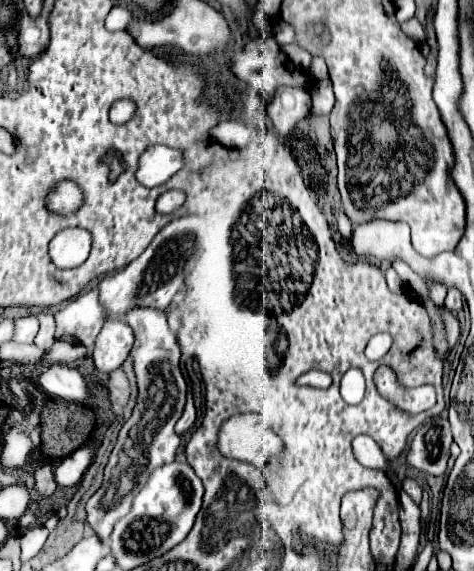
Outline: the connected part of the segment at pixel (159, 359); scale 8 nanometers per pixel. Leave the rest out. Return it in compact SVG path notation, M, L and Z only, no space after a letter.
M137 306L125 312L125 322L133 328L135 334L131 358L135 362L139 386L137 406L133 410L133 416L119 432L115 448L109 456L109 464L105 466L103 486L89 498L85 506L89 526L105 542L109 540L115 522L129 514L135 494L145 486L151 472L175 460L177 448L181 444L181 436L175 432L175 422L183 414L187 392L185 380L179 370L181 350L177 344L177 336L167 326L167 314L157 308Z

